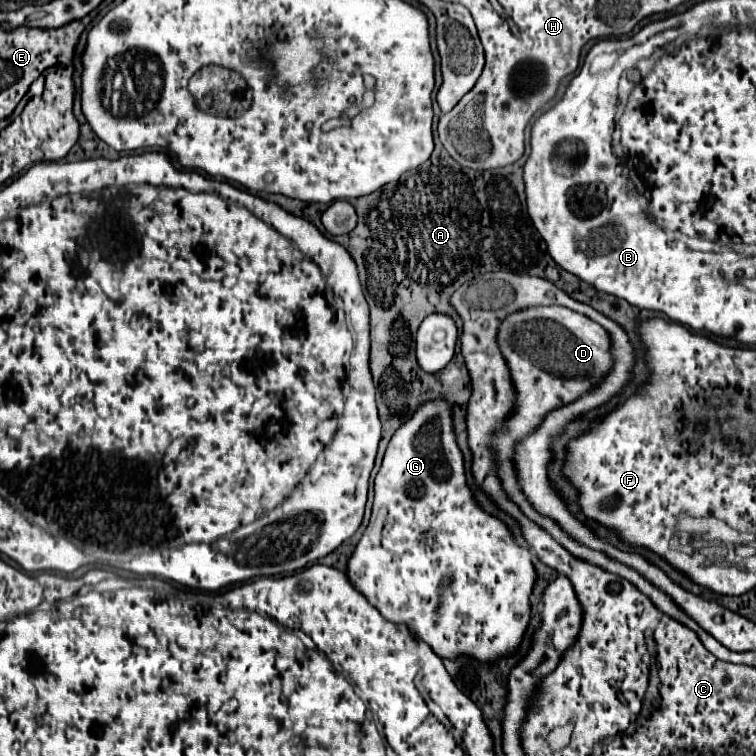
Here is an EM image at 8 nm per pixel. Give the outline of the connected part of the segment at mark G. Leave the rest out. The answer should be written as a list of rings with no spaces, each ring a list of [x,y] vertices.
[[[440,399],[430,401],[430,403],[420,405],[420,409],[414,413],[414,417],[394,433],[394,437],[392,437],[392,441],[386,449],[382,467],[376,475],[376,497],[374,497],[370,525],[366,527],[364,537],[360,539],[354,555],[348,561],[348,577],[362,593],[366,593],[366,599],[382,613],[384,619],[396,621],[396,623],[406,623],[414,631],[414,635],[418,635],[424,643],[428,643],[434,649],[436,655],[458,657],[458,655],[466,653],[470,657],[476,657],[482,663],[492,663],[500,655],[510,655],[522,641],[522,635],[524,635],[528,621],[530,621],[530,613],[528,613],[530,611],[530,593],[532,593],[532,587],[534,587],[534,581],[536,581],[536,571],[534,571],[534,565],[530,561],[530,553],[514,541],[508,527],[500,519],[484,513],[474,503],[472,493],[466,485],[464,459],[462,459],[462,453],[460,453],[456,439],[454,439],[450,415],[452,415],[452,409],[446,401],[440,401]]]

